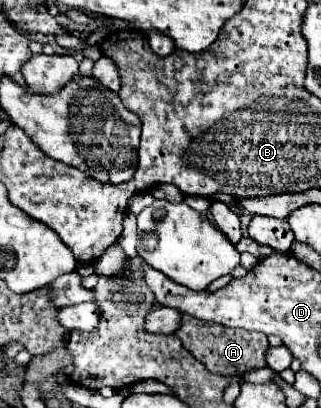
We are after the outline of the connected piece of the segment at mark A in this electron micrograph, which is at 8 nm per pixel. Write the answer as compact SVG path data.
M181 313L181 315L183 315L183 325L179 327L179 333L173 333L173 335L179 337L183 347L187 347L191 355L199 359L211 373L231 377L231 375L243 375L245 371L251 371L251 369L265 367L265 351L269 349L267 335L247 333L245 329L227 329L223 325L187 317L187 313Z

